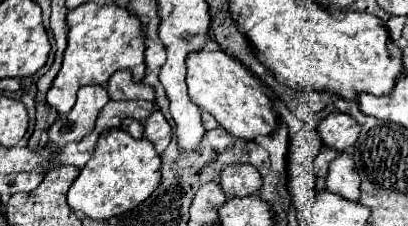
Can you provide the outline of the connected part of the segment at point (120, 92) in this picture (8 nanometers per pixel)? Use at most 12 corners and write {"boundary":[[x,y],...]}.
{"boundary":[[129,70],[107,82],[111,100],[155,98],[151,86],[133,82]]}

